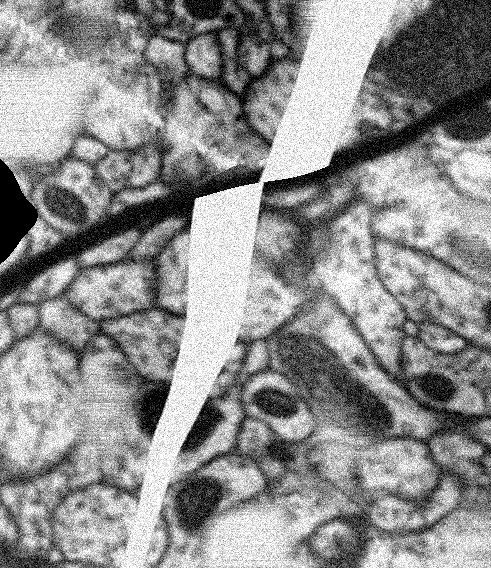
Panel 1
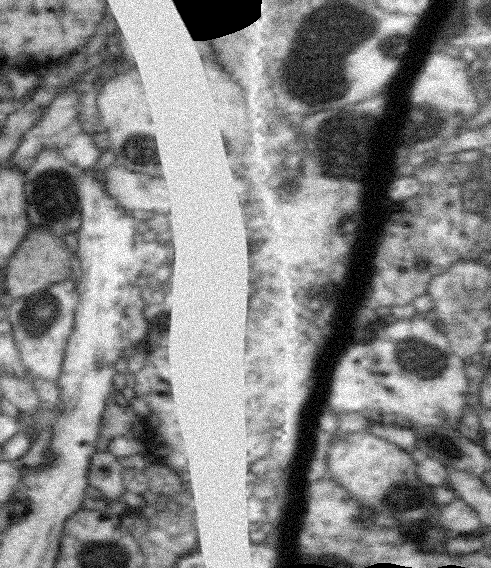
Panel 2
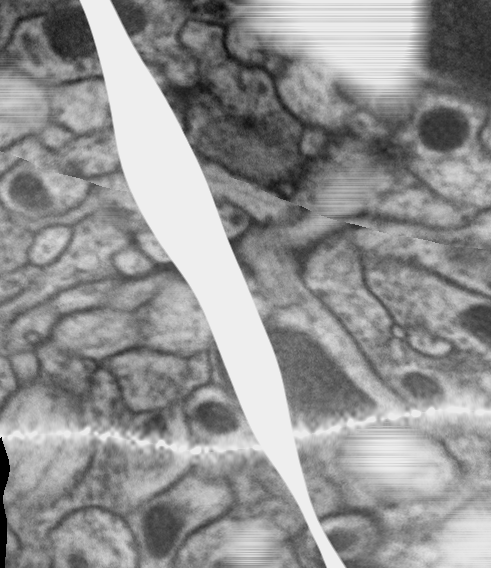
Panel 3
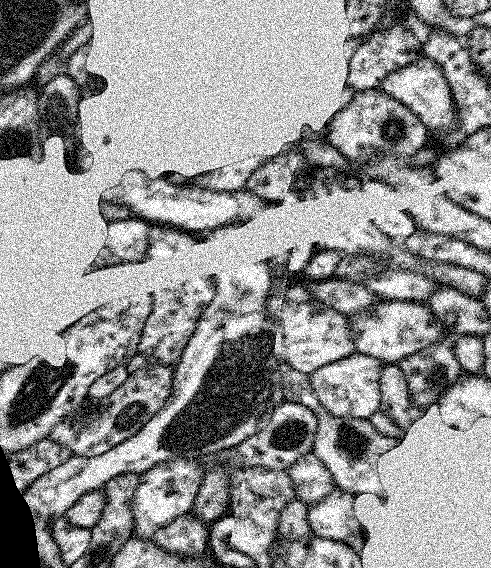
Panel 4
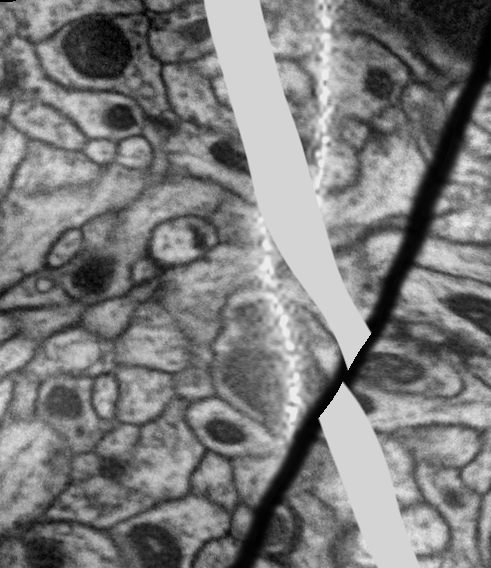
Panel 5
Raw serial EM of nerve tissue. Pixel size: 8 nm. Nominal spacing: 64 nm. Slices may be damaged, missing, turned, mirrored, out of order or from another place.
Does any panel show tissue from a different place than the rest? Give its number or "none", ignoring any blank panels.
2

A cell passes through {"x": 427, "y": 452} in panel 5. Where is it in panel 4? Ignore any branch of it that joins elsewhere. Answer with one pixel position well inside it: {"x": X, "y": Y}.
{"x": 87, "y": 510}

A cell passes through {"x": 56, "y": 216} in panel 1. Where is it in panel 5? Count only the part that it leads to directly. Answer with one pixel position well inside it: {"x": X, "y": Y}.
{"x": 41, "y": 168}

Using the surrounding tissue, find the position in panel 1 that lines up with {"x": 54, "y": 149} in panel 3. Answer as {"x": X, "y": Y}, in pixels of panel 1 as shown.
{"x": 97, "y": 164}

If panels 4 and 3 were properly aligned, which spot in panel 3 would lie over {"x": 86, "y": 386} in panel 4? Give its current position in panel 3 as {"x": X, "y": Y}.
{"x": 452, "y": 343}

